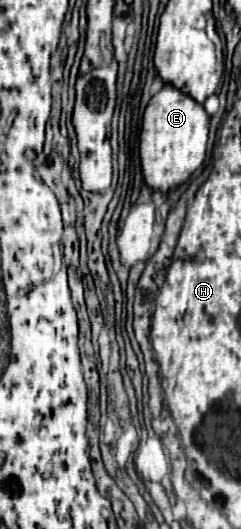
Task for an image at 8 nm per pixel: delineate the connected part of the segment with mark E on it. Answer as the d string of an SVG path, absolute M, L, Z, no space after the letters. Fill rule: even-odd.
M165 85L157 95L151 97L143 115L139 153L147 185L151 189L161 189L167 193L171 187L187 181L191 173L205 161L207 135L209 115L205 107L173 85Z

